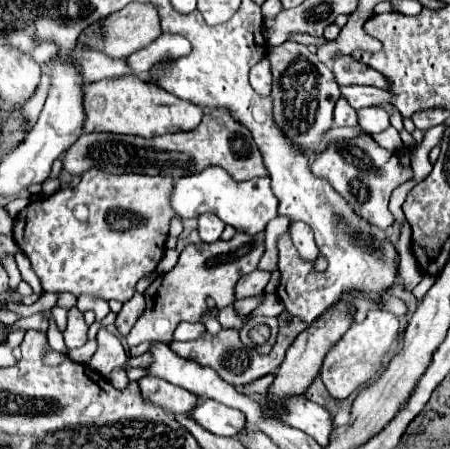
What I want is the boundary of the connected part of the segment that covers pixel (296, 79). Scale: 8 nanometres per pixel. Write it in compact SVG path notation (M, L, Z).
M295 41L269 49L269 61L273 71L271 97L275 105L275 121L293 143L309 149L313 141L321 141L323 133L333 125L333 107L341 97L333 71L323 65L305 45Z

